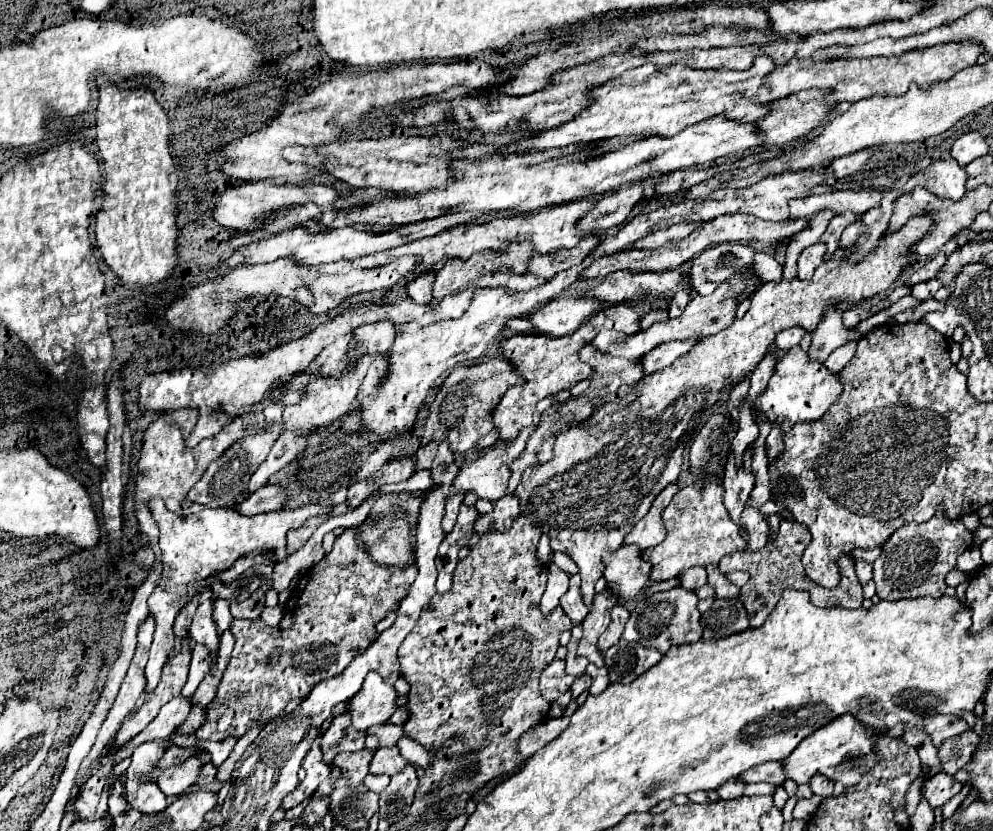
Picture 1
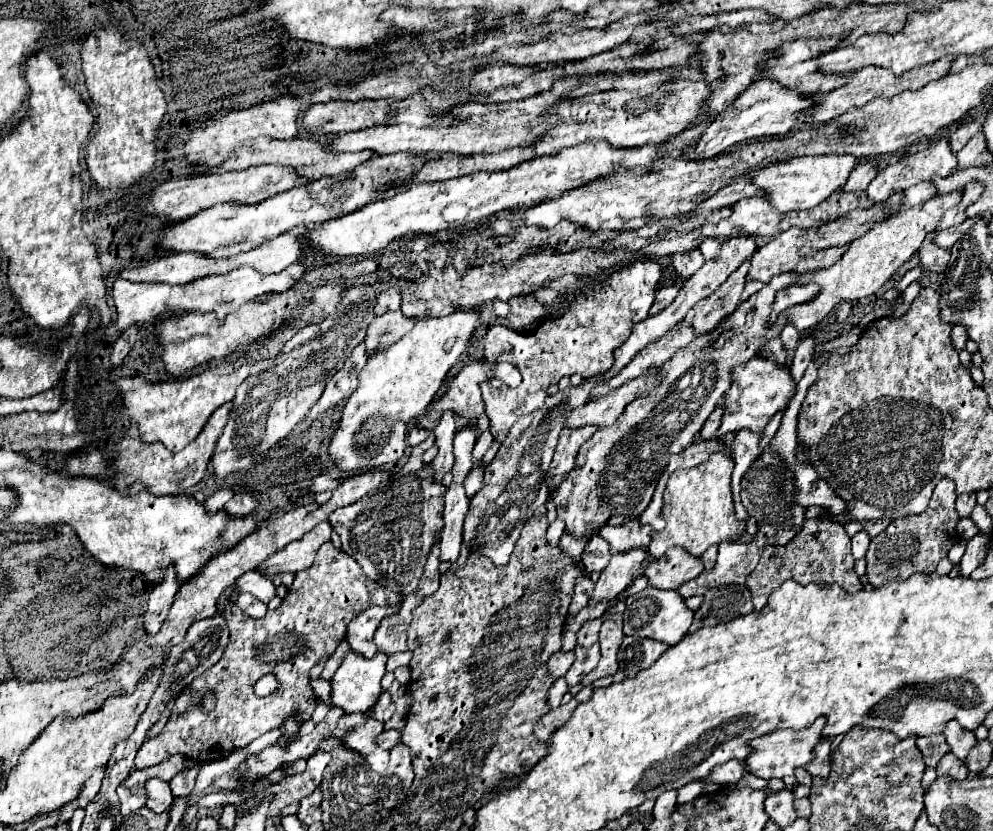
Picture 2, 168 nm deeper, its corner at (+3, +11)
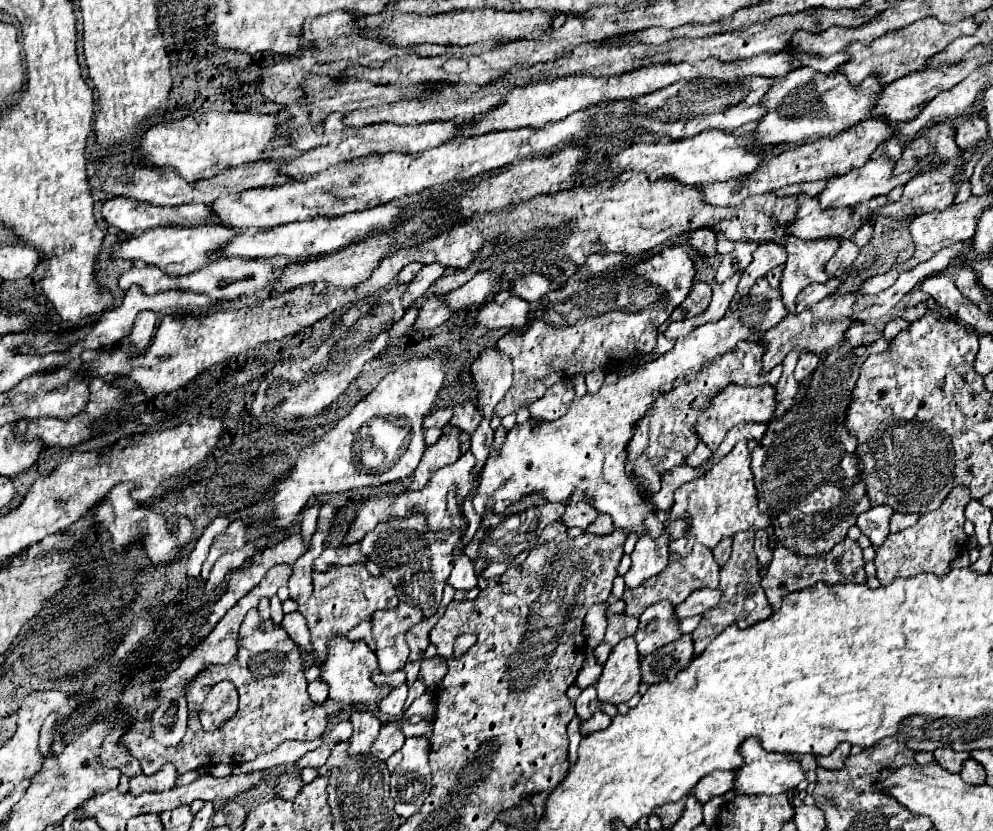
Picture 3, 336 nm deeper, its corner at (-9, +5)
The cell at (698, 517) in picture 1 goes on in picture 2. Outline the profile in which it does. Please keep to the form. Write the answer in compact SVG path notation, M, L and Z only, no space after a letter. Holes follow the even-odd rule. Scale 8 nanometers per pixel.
M727 451L713 453L701 465L673 473L665 487L665 505L661 517L667 521L667 527L661 533L651 533L649 555L653 559L663 557L671 547L683 547L687 553L701 557L703 551L711 545L731 539L733 535L743 535L745 525L735 519L733 497L731 497L731 473L733 461Z

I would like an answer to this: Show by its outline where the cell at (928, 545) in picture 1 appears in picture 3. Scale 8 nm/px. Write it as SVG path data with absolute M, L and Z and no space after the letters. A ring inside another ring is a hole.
M955 487L947 495L943 505L927 515L921 515L917 525L903 529L899 533L889 533L875 555L877 579L881 581L881 585L889 585L897 577L919 575L923 571L929 571L935 575L947 575L949 563L965 549L967 535L963 533L963 523L965 523L965 507L969 501L971 501L971 495L967 487Z

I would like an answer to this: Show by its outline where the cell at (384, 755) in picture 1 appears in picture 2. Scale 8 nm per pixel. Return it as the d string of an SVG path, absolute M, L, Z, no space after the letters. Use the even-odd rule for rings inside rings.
M367 719L365 725L355 735L345 739L345 745L353 751L359 751L361 755L369 755L379 747L375 745L375 737L379 737L379 733L383 733L383 721Z

